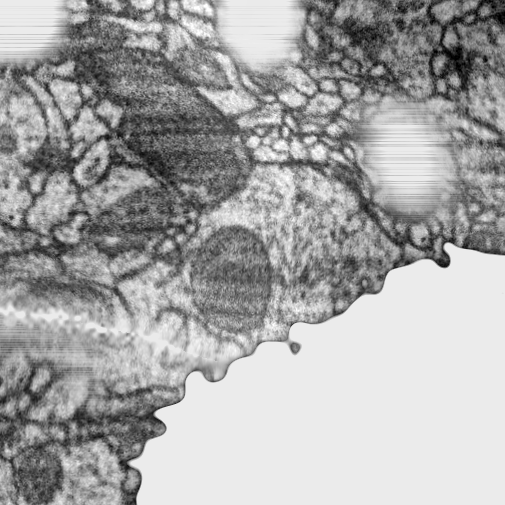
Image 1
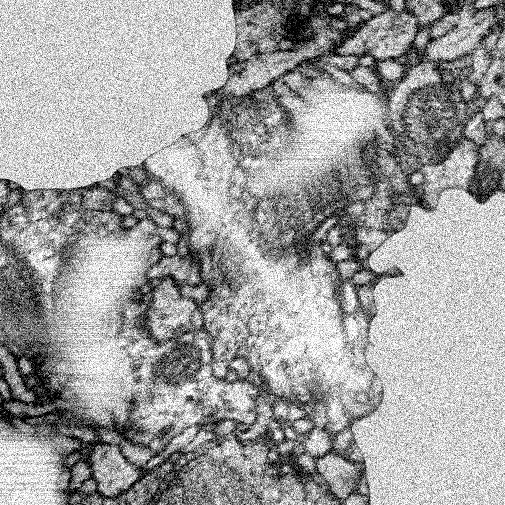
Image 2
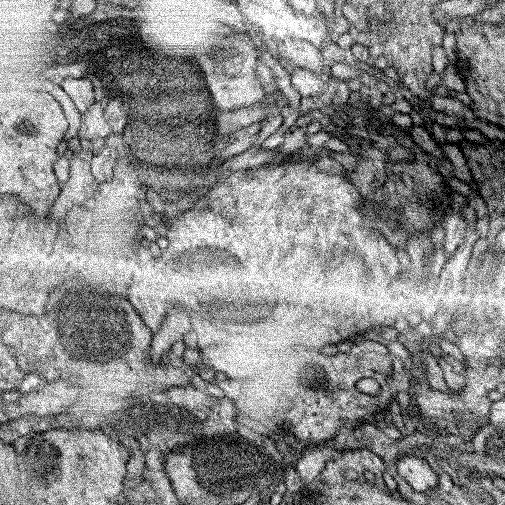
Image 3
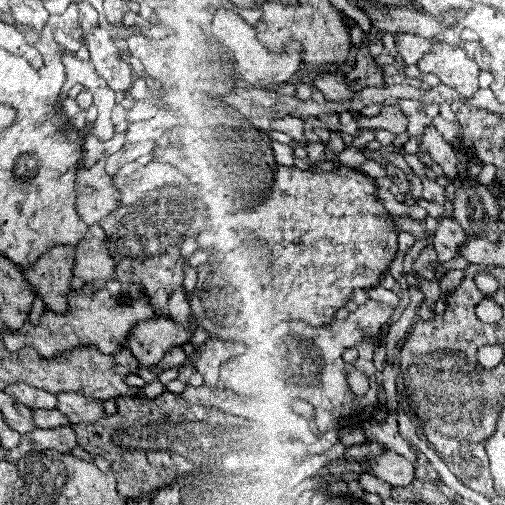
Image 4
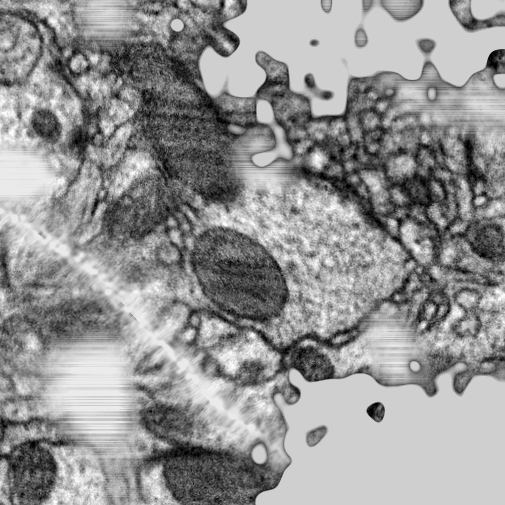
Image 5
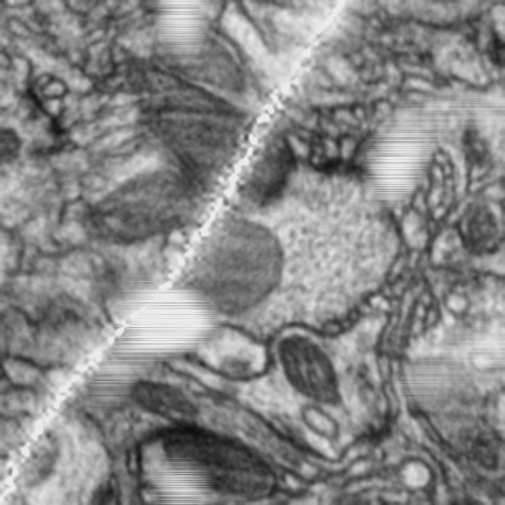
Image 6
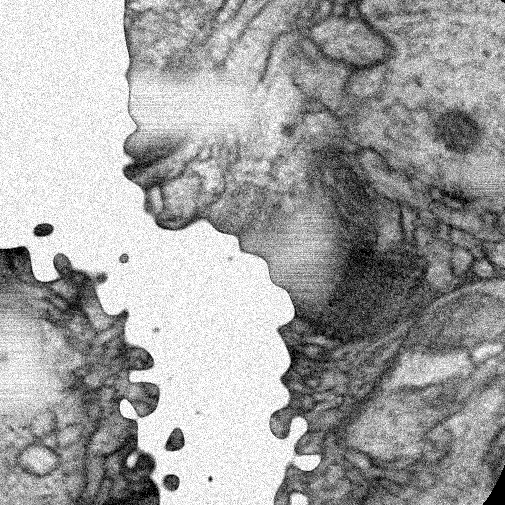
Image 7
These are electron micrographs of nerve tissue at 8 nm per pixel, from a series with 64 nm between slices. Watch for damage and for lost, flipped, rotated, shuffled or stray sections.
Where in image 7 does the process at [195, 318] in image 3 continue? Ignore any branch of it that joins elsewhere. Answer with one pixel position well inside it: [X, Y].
[212, 187]

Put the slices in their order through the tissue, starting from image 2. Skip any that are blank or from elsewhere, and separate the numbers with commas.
2, 7, 4, 6, 5, 1, 3

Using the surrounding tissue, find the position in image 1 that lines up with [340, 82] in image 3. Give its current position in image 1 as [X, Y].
[329, 96]

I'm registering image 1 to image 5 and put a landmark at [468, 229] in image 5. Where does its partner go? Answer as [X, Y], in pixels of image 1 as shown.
[461, 233]

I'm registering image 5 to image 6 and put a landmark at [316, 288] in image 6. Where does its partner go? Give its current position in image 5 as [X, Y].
[324, 301]

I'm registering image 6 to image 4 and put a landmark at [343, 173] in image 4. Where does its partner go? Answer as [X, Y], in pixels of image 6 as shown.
[356, 174]

